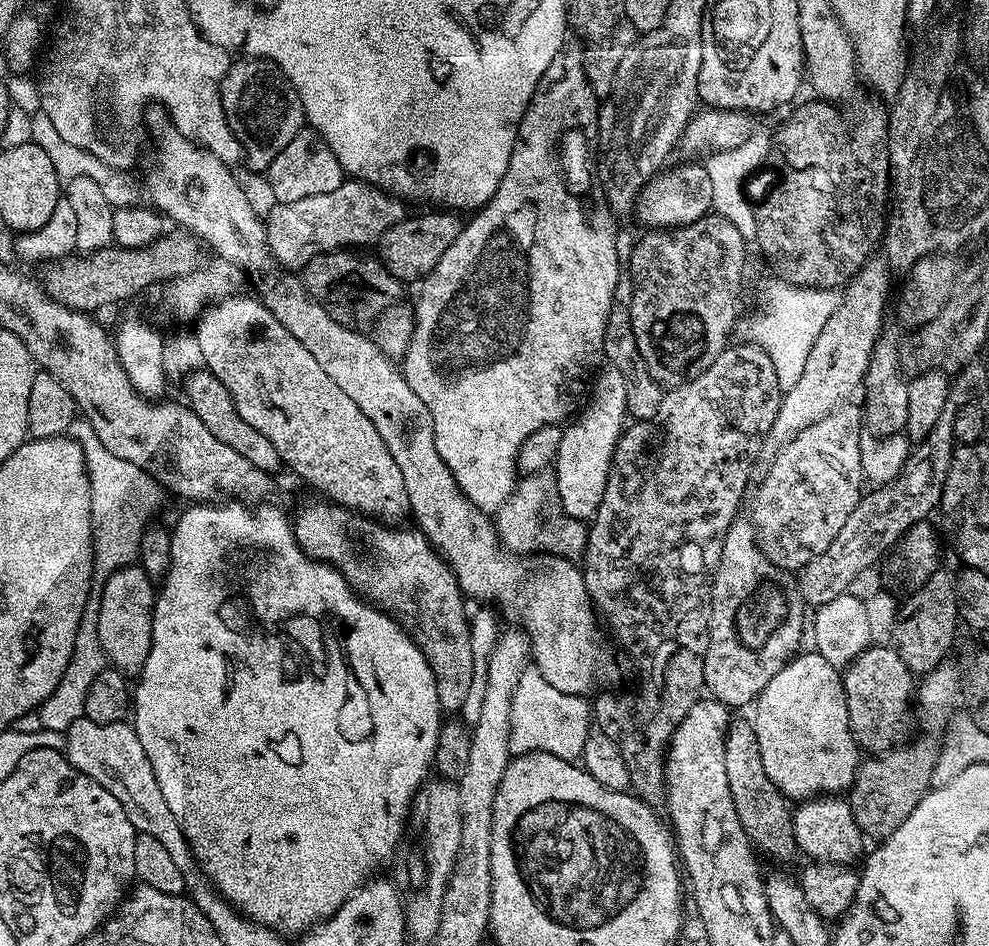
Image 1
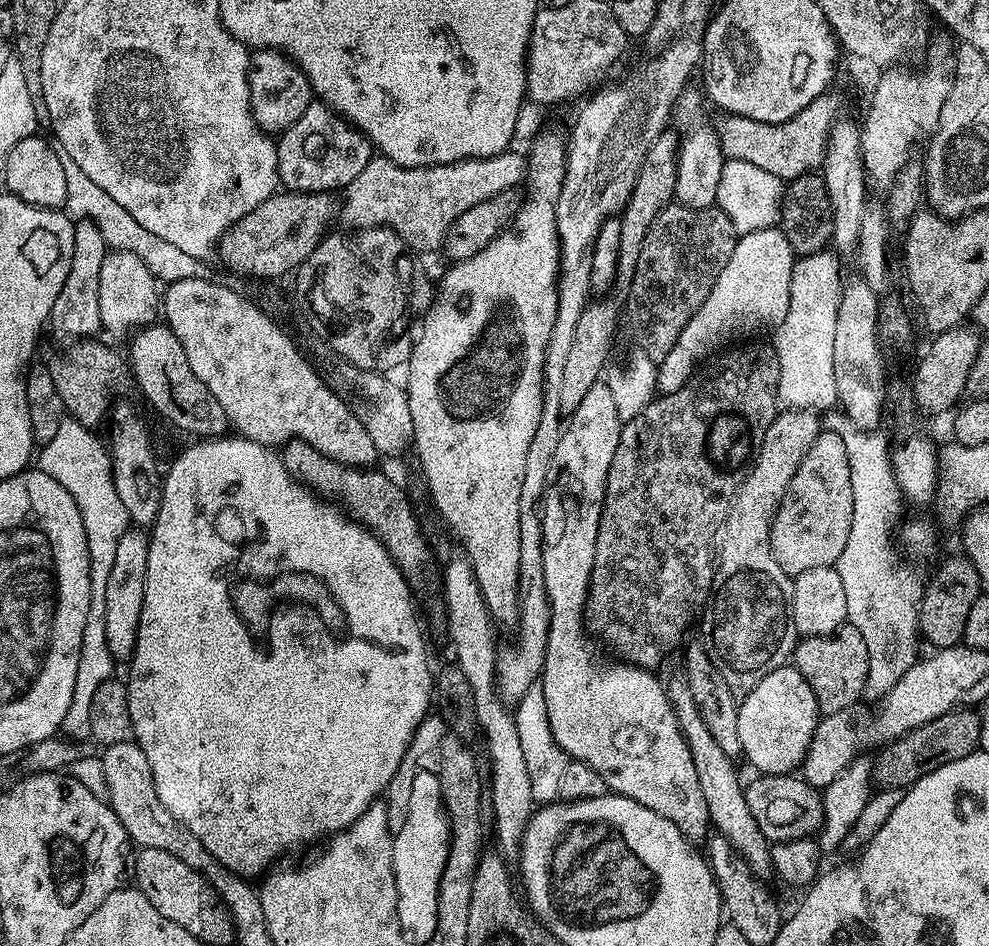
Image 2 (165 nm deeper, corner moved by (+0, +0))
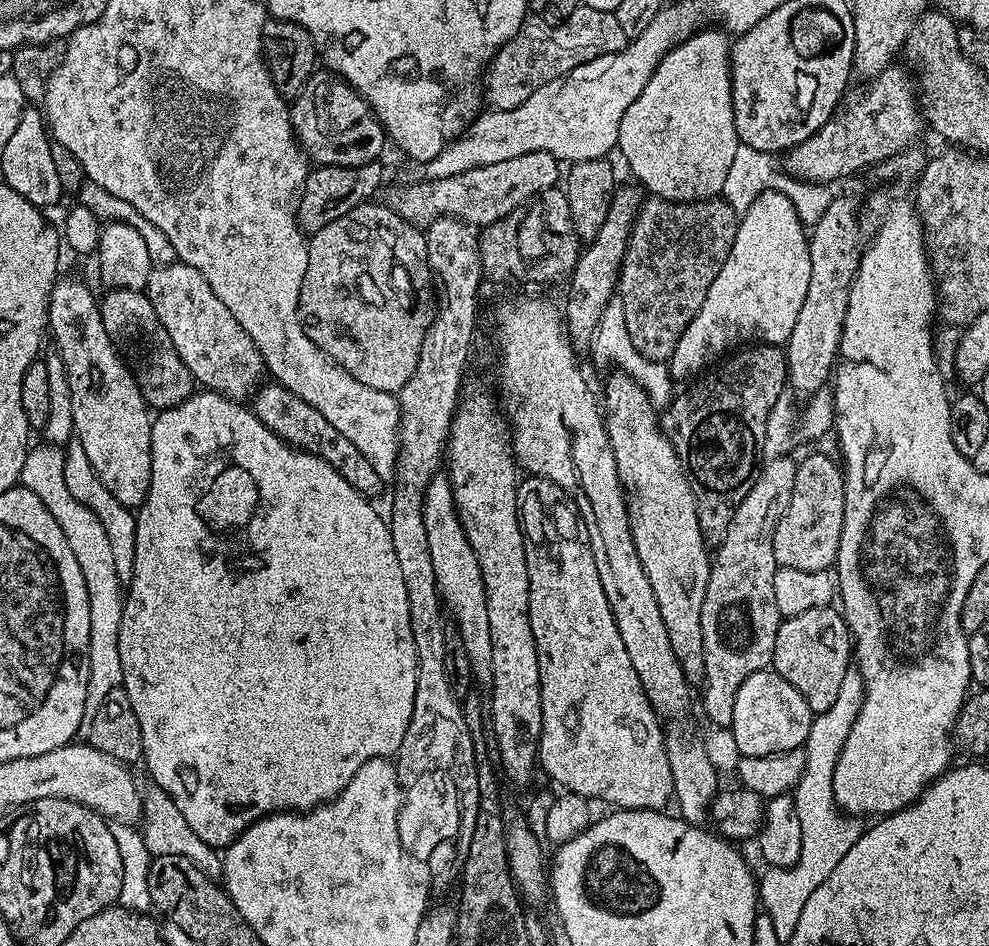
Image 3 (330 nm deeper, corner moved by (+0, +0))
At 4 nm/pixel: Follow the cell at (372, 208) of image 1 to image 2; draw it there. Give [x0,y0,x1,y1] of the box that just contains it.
[338,150,526,252]

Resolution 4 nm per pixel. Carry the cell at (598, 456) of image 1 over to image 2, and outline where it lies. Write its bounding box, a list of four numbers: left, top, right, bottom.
[538,383,710,841]

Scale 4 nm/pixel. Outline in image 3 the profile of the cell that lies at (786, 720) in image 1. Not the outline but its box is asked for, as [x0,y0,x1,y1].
[730,670,814,757]

